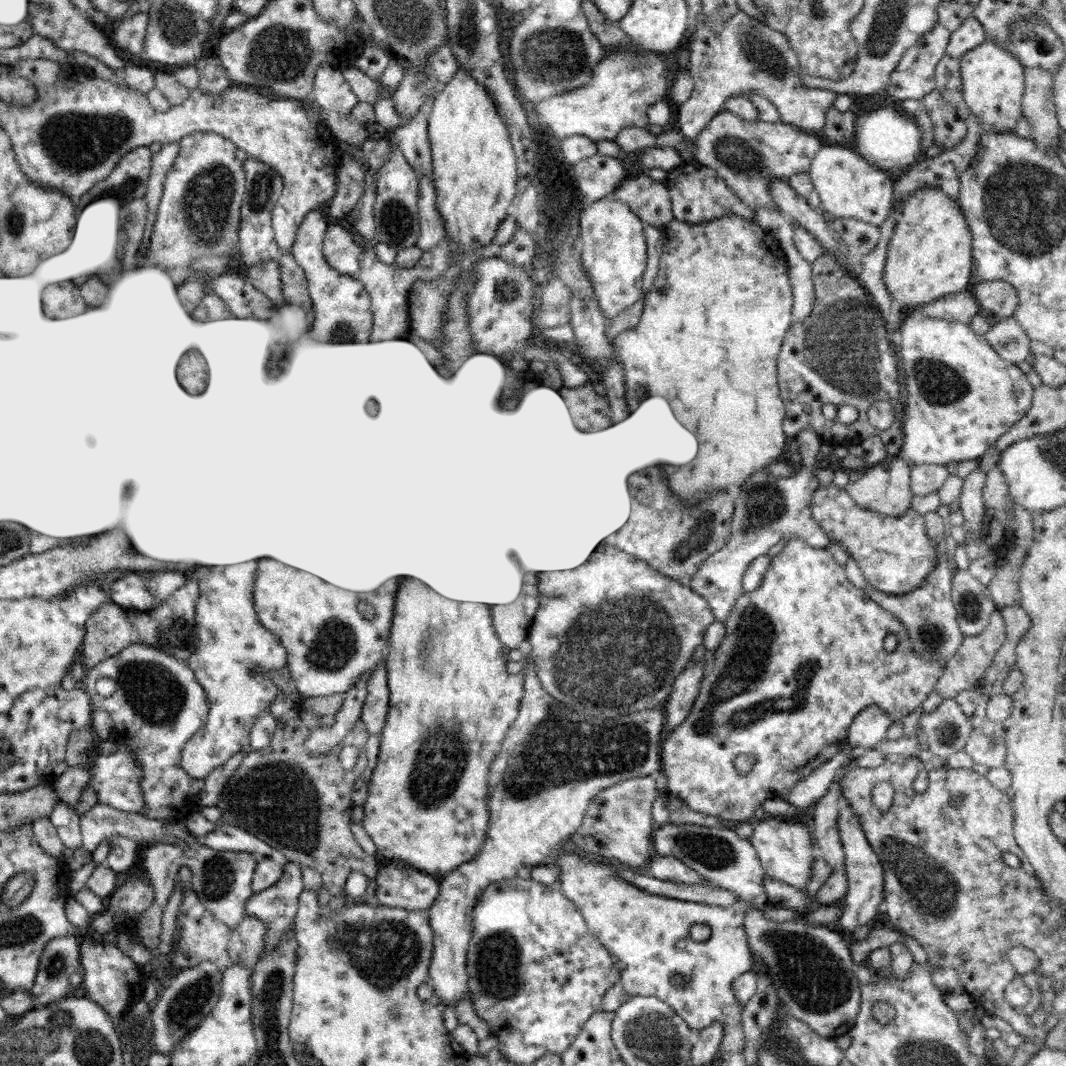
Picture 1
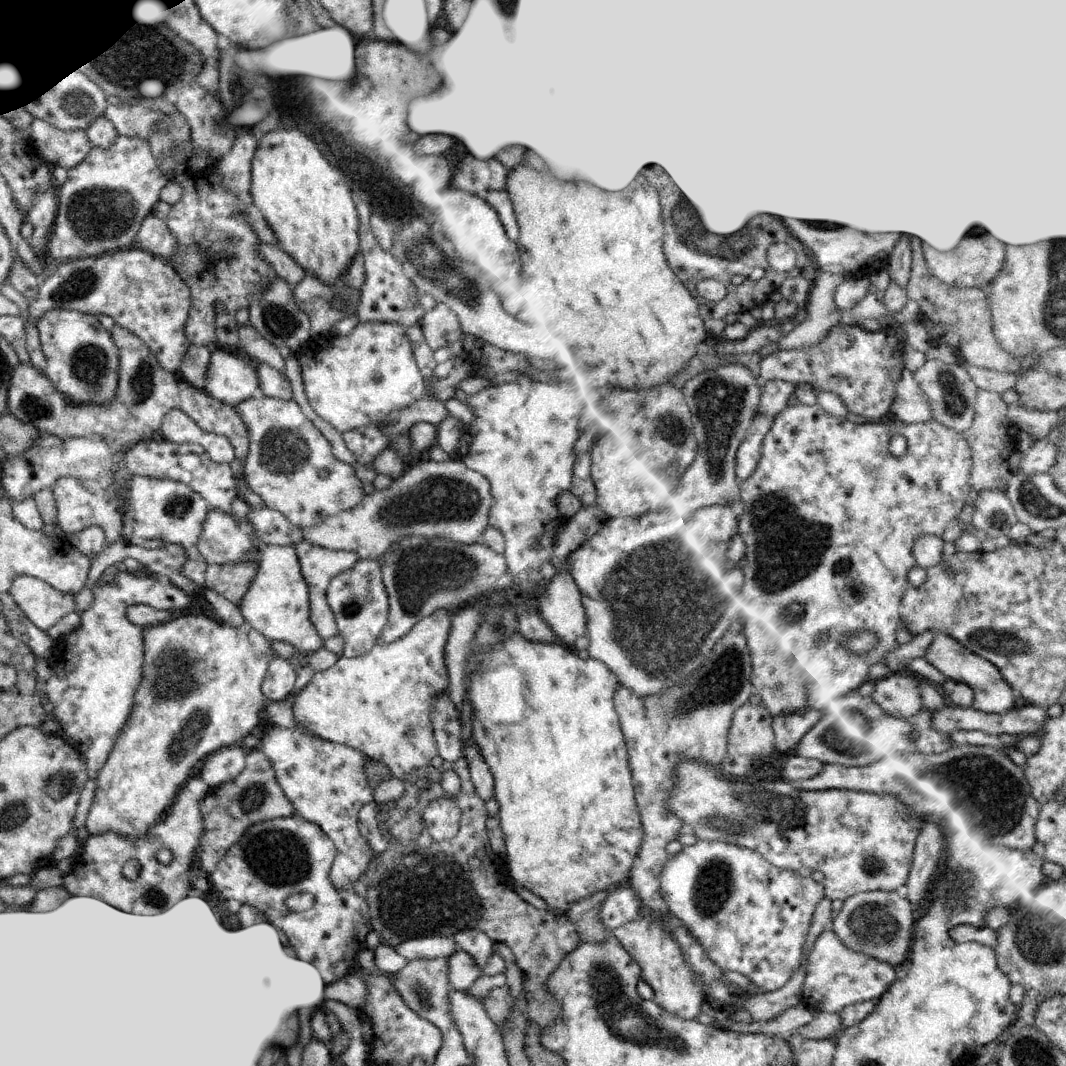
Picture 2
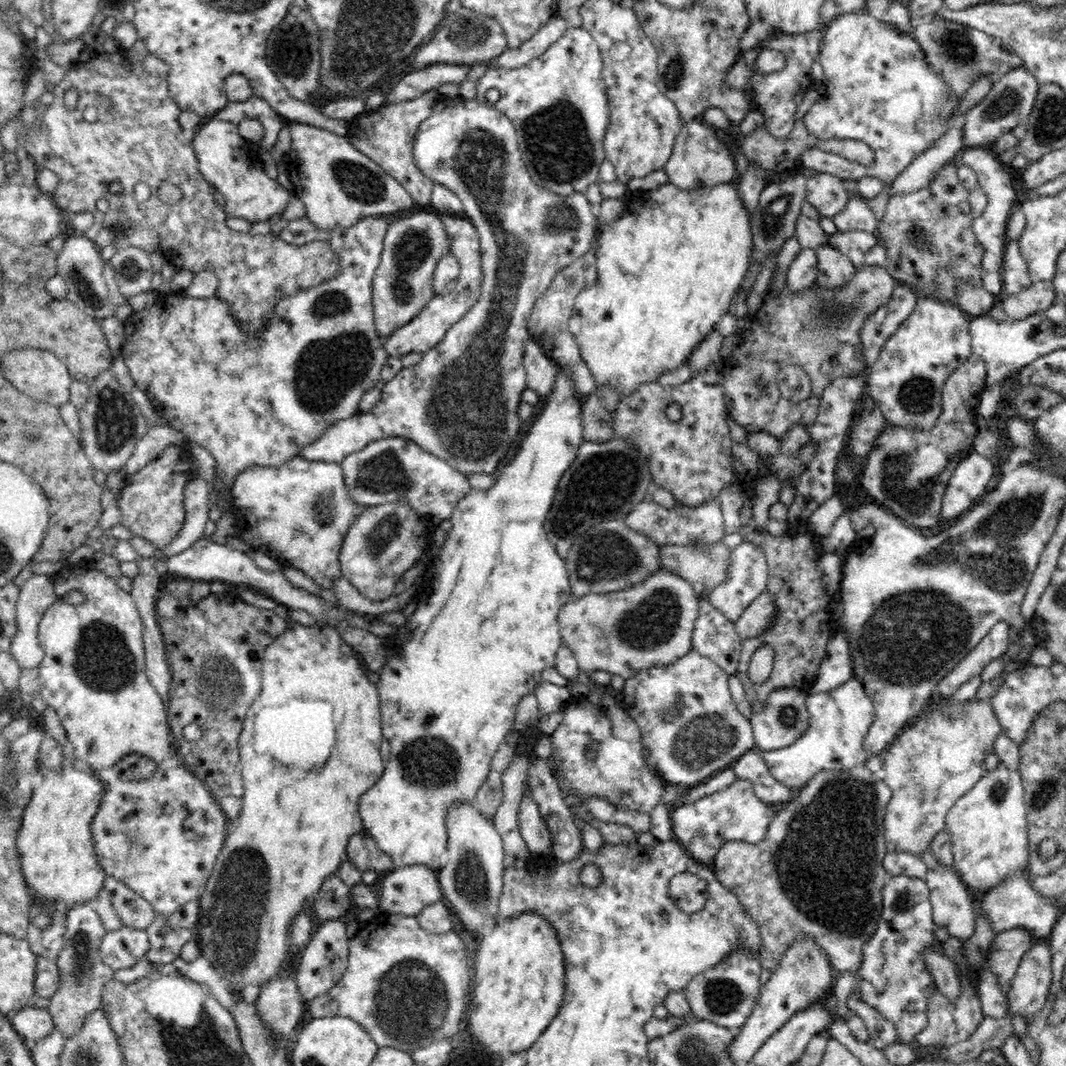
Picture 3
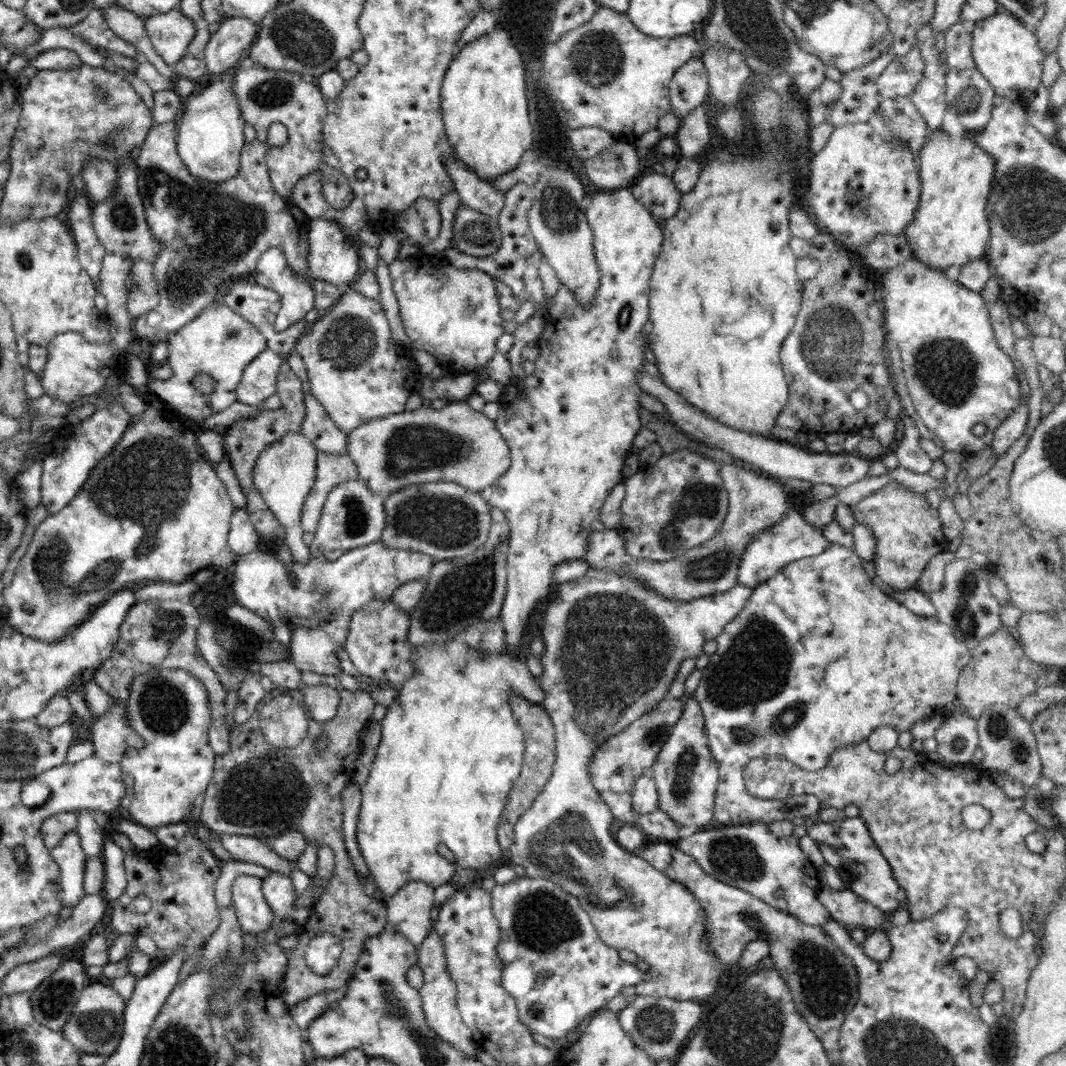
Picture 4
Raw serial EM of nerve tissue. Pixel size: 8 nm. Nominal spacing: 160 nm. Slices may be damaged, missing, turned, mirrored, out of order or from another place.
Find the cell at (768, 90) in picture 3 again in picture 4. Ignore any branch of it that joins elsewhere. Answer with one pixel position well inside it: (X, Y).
(324, 953)

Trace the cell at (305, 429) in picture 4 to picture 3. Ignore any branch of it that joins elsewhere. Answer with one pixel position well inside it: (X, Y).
(712, 636)

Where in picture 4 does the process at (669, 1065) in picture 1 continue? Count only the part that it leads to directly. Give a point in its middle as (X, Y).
(659, 1026)

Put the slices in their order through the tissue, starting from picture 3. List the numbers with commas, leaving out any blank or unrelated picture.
3, 4, 2, 1

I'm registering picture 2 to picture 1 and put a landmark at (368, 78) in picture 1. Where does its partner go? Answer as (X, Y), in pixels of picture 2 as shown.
(181, 208)

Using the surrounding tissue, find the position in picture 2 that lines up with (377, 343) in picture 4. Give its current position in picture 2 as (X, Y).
(311, 440)

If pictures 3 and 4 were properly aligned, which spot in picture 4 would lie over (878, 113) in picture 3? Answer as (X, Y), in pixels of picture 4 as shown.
(238, 990)

